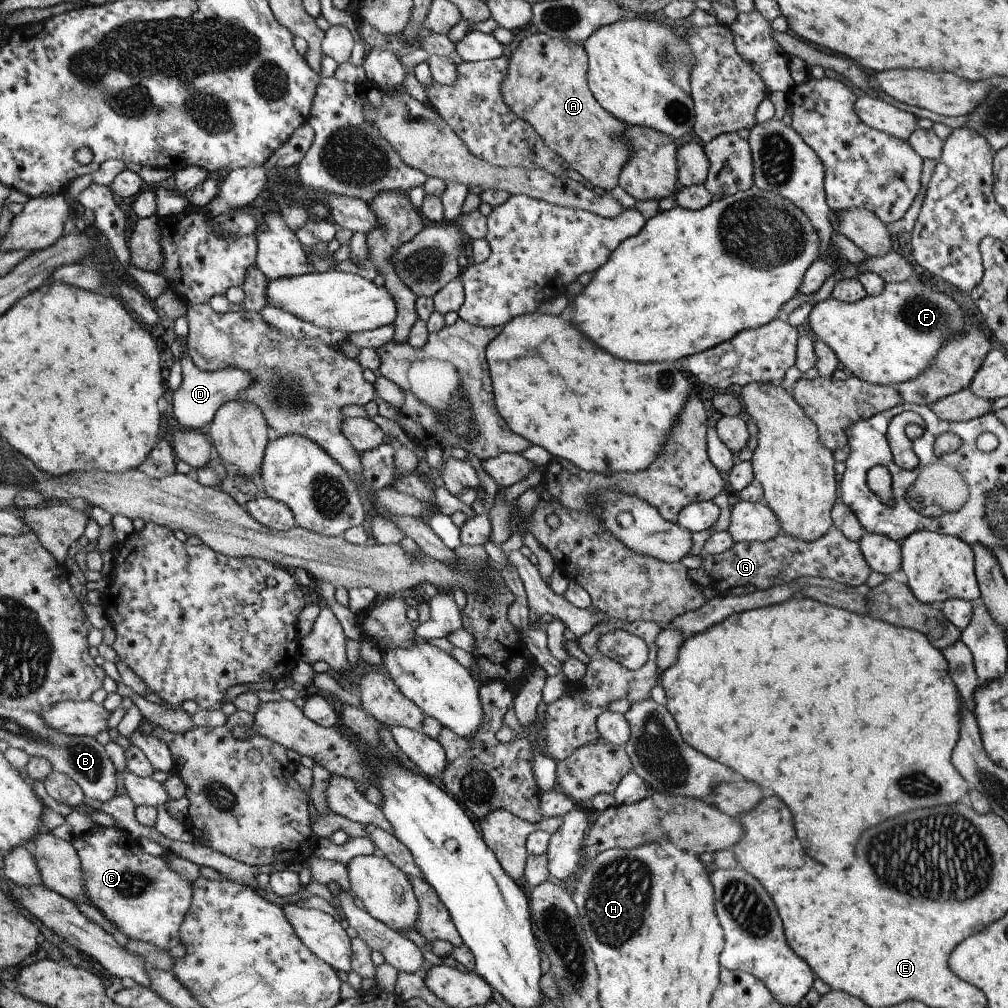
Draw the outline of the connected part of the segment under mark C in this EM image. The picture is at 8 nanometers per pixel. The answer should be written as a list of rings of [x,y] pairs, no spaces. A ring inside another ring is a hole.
[[[96,825],[94,830],[73,838],[79,852],[85,893],[106,920],[122,934],[168,951],[181,943],[179,930],[191,908],[194,889],[191,882],[170,870],[170,857],[154,858],[146,854],[138,840],[122,842],[122,829]]]

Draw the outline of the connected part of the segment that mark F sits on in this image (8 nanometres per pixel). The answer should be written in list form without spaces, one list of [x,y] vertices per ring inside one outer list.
[[[917,276],[899,283],[885,282],[885,289],[882,291],[882,294],[879,294],[877,297],[867,295],[862,300],[855,303],[847,303],[829,297],[827,300],[814,304],[807,318],[809,320],[808,324],[812,332],[815,334],[814,338],[824,344],[827,344],[834,351],[834,354],[838,357],[838,360],[844,364],[846,371],[850,375],[854,375],[856,378],[872,384],[892,386],[904,382],[905,380],[910,380],[912,377],[918,376],[920,372],[922,372],[925,368],[928,368],[928,365],[932,362],[934,356],[936,356],[940,345],[948,337],[951,337],[956,333],[961,333],[968,328],[968,317],[961,310],[960,306],[948,295],[938,291],[935,286],[931,287],[930,285],[926,285],[926,283],[922,282],[922,280],[920,280],[920,278]]]

